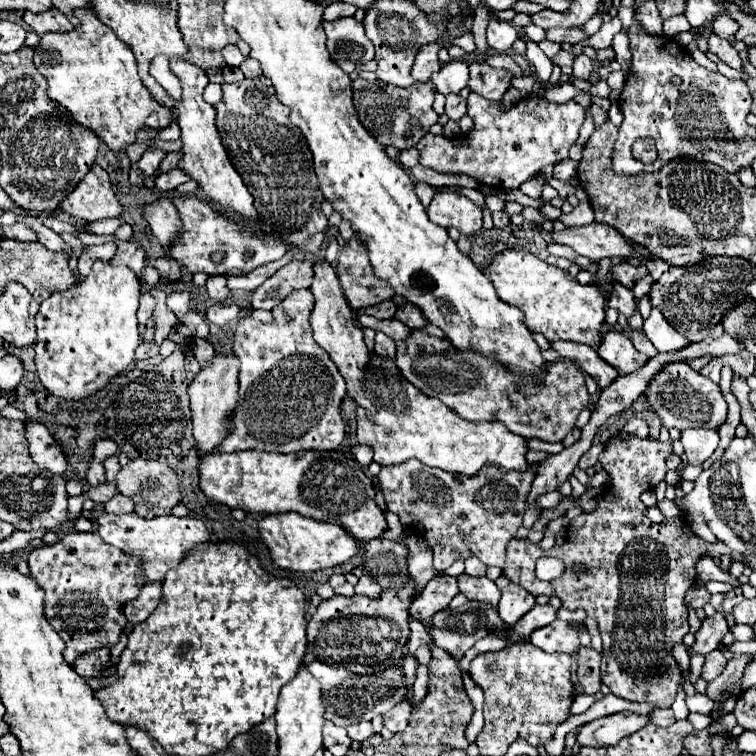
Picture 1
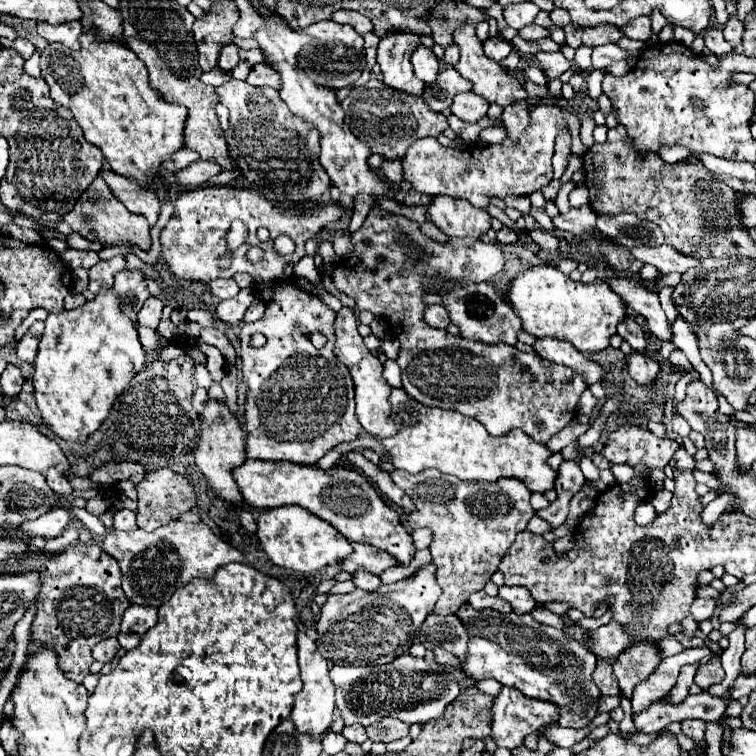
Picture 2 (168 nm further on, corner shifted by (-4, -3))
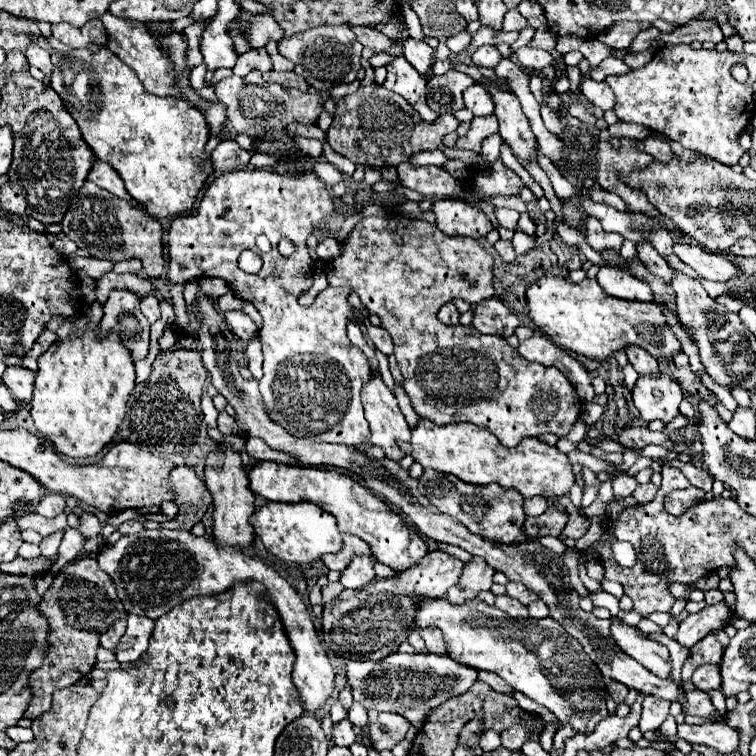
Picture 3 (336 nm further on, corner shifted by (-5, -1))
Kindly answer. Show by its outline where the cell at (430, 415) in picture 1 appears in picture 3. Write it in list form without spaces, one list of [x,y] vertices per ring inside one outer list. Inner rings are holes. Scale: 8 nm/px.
[[[418,418],[418,424],[412,428],[410,450],[404,452],[424,468],[454,474],[472,484],[496,482],[502,488],[516,488],[526,500],[534,496],[564,496],[574,484],[568,456],[558,452],[556,446],[548,446],[538,438],[524,438],[516,448],[504,448],[488,428],[468,422],[440,426],[432,424],[432,420]]]

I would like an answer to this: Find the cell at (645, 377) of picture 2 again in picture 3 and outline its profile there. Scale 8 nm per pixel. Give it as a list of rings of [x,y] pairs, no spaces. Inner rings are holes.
[[[666,374],[640,376],[632,390],[634,406],[640,410],[644,420],[662,420],[668,424],[682,402],[680,386]]]

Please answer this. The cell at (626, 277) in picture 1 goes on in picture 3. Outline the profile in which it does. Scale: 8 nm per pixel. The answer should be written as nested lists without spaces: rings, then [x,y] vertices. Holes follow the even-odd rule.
[[[592,216],[586,218],[586,240],[588,244],[594,248],[594,250],[620,250],[624,238],[622,236],[616,236],[616,234],[608,234],[602,230],[600,222]]]

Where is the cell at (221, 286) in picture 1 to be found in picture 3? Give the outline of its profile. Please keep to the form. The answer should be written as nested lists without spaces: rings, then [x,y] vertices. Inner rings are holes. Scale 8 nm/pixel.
[[[230,310],[224,312],[224,318],[228,322],[228,326],[232,328],[232,332],[242,338],[242,340],[250,340],[256,332],[256,324],[252,322],[252,318],[248,314],[244,314],[242,310]]]

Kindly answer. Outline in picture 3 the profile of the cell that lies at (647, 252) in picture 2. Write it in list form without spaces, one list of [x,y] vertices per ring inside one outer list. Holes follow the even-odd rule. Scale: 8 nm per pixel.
[[[674,244],[674,254],[688,264],[698,276],[716,280],[716,282],[726,282],[738,274],[738,268],[728,262],[724,254],[712,254],[704,252],[704,248],[694,246],[694,244]]]

